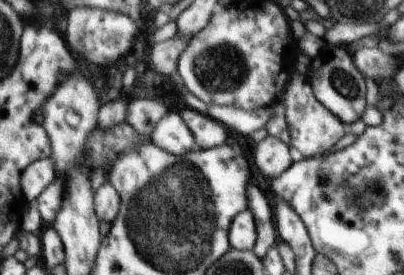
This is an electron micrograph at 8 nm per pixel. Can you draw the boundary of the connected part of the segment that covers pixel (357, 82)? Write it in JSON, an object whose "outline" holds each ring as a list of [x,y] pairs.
{"outline":[[[325,45],[321,52],[312,59],[307,73],[307,81],[319,103],[322,103],[347,127],[361,118],[367,108],[365,100],[367,85],[362,73],[356,68],[356,62],[357,60],[353,60],[353,54],[347,51],[343,45]]]}

